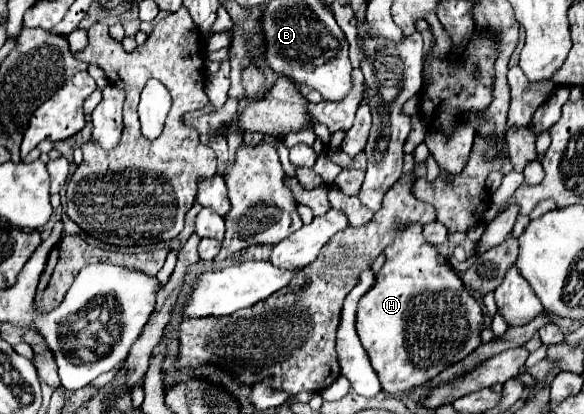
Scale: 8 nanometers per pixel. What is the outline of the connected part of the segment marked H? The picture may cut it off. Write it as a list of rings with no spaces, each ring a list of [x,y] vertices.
[[[406,225],[402,233],[384,249],[384,257],[386,261],[376,273],[372,289],[358,303],[356,329],[382,389],[386,393],[398,395],[398,391],[410,391],[428,383],[434,379],[434,375],[446,369],[446,365],[458,363],[480,345],[482,309],[466,291],[458,275],[448,267],[446,257],[422,237],[422,225]]]

